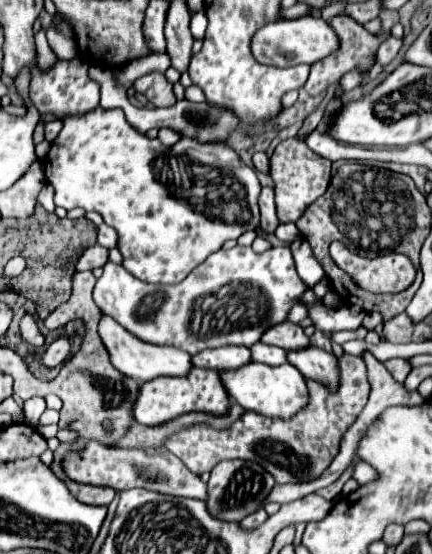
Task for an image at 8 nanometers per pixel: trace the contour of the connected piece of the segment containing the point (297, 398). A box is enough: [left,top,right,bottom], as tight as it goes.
[220,362,310,420]

